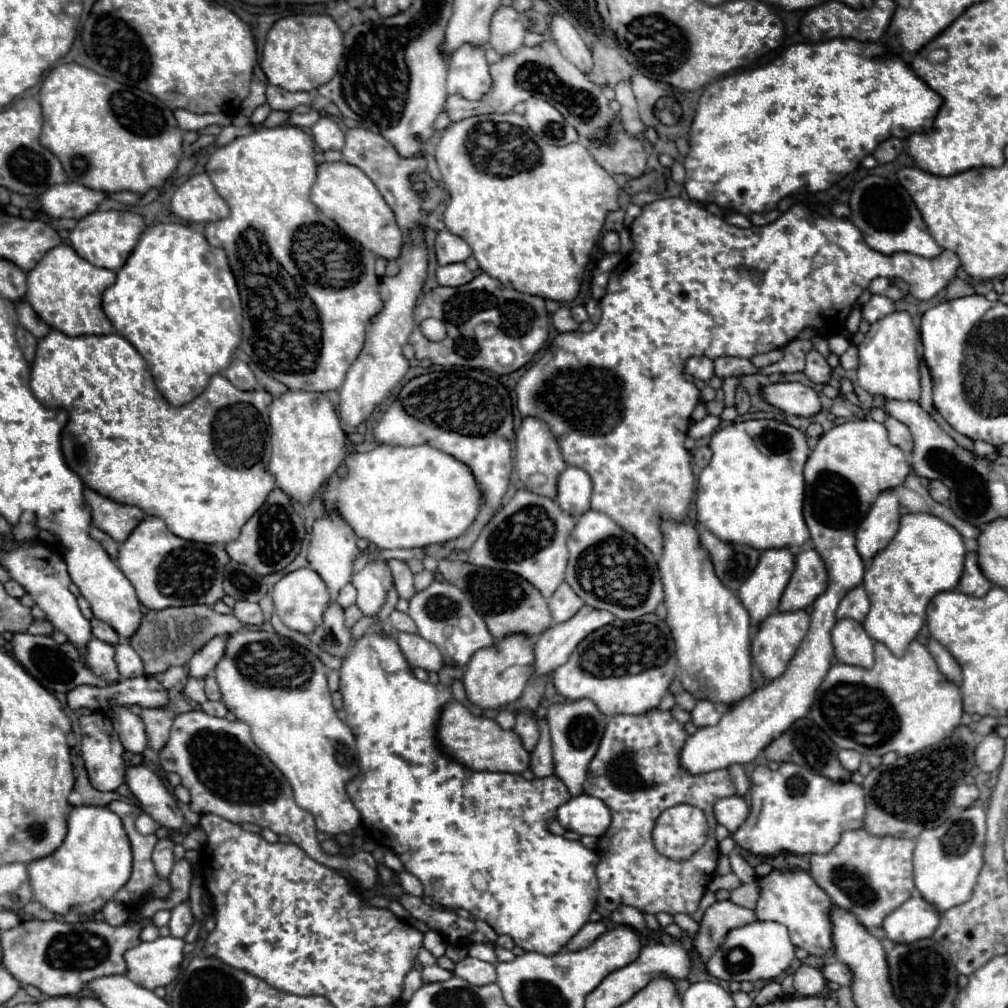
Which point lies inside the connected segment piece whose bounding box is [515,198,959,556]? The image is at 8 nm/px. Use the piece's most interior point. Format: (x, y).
(694, 285)

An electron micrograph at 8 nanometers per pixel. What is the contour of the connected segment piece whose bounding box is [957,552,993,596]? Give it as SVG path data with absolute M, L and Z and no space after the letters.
M967 552L965 556L965 566L963 566L963 576L959 580L957 590L969 596L985 596L991 590L991 582L981 574L979 566L977 566L977 554L975 552Z

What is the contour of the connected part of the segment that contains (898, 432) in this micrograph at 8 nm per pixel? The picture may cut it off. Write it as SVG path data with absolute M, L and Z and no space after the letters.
M887 416L883 424L885 424L887 432L889 432L889 442L893 442L895 446L899 446L903 452L909 454L913 450L913 438L911 438L909 428L903 422L895 420L893 416Z

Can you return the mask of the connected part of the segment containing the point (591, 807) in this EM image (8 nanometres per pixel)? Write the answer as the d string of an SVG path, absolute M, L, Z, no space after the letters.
M579 794L557 810L557 820L581 836L603 836L611 824L611 812L603 800Z

